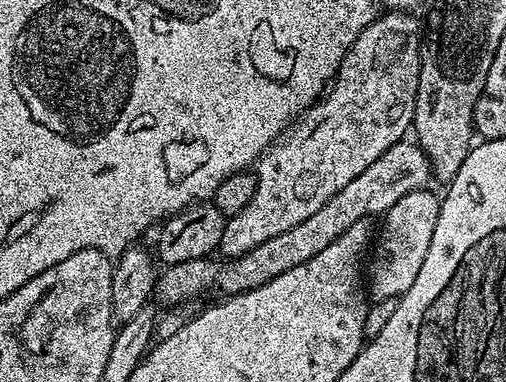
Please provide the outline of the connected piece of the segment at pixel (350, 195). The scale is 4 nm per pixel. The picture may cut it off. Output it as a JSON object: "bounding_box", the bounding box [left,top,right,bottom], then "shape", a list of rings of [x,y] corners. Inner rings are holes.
{"bounding_box":[155,142,430,306],"shape":[[[402,142],[391,146],[391,150],[379,154],[379,158],[375,158],[375,162],[371,162],[363,174],[347,182],[347,186],[343,186],[335,198],[323,202],[323,206],[319,206],[319,210],[315,210],[307,222],[299,222],[299,226],[291,226],[291,230],[283,230],[283,234],[267,238],[267,242],[255,246],[255,250],[232,258],[206,258],[168,265],[157,277],[155,300],[165,304],[161,306],[185,306],[196,292],[204,288],[214,288],[222,292],[220,295],[225,298],[255,290],[279,278],[279,274],[287,274],[287,270],[295,270],[295,266],[303,266],[303,262],[315,258],[315,254],[331,246],[331,242],[335,242],[343,230],[355,226],[355,222],[383,217],[399,198],[424,189],[430,180],[429,160],[420,144]]]}

